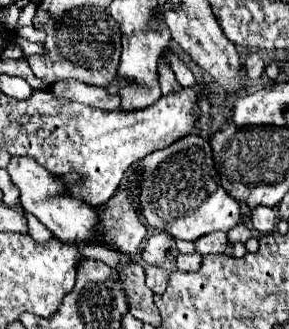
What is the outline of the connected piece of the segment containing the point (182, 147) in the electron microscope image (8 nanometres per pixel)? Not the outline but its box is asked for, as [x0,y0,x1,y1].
[133,135,241,241]

